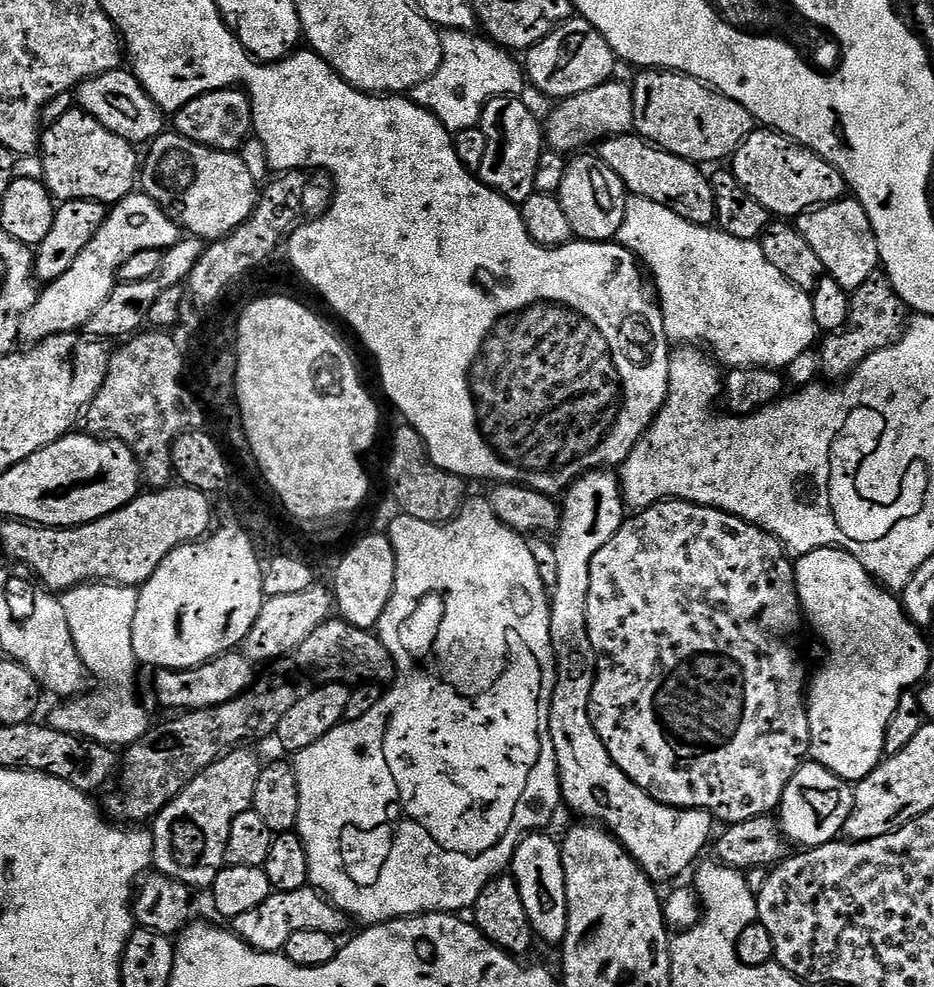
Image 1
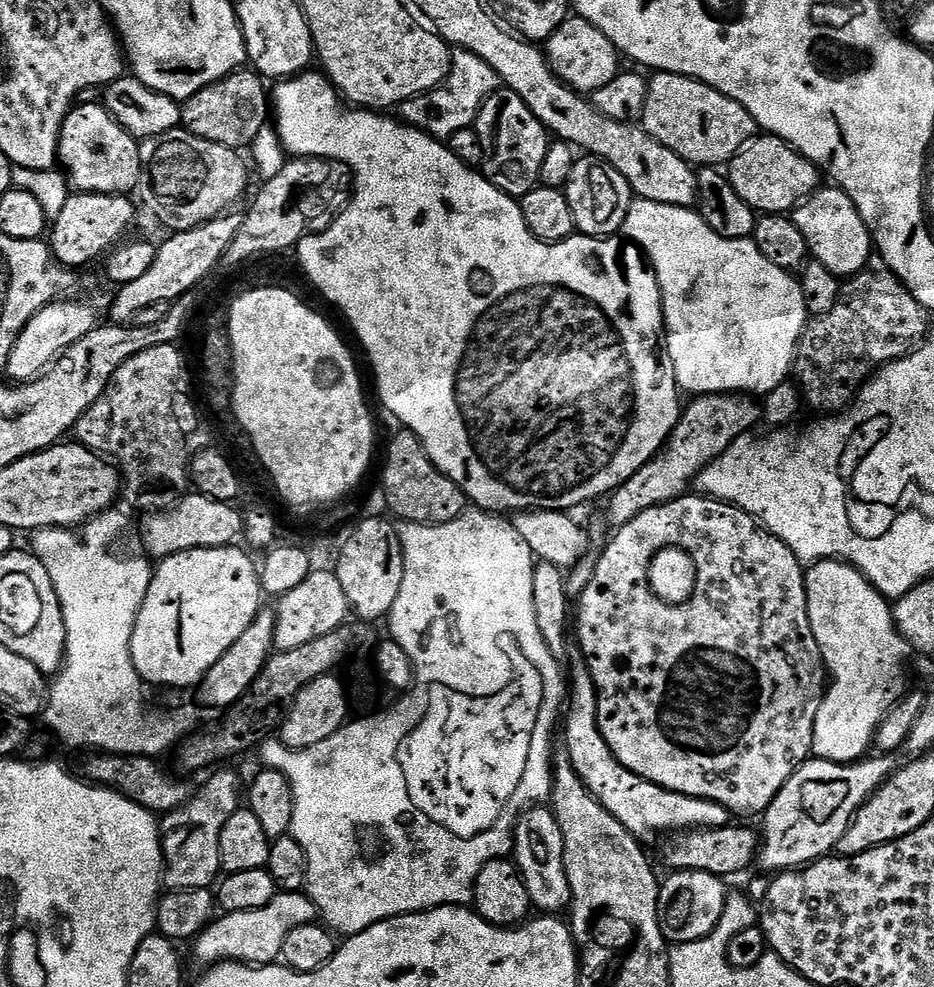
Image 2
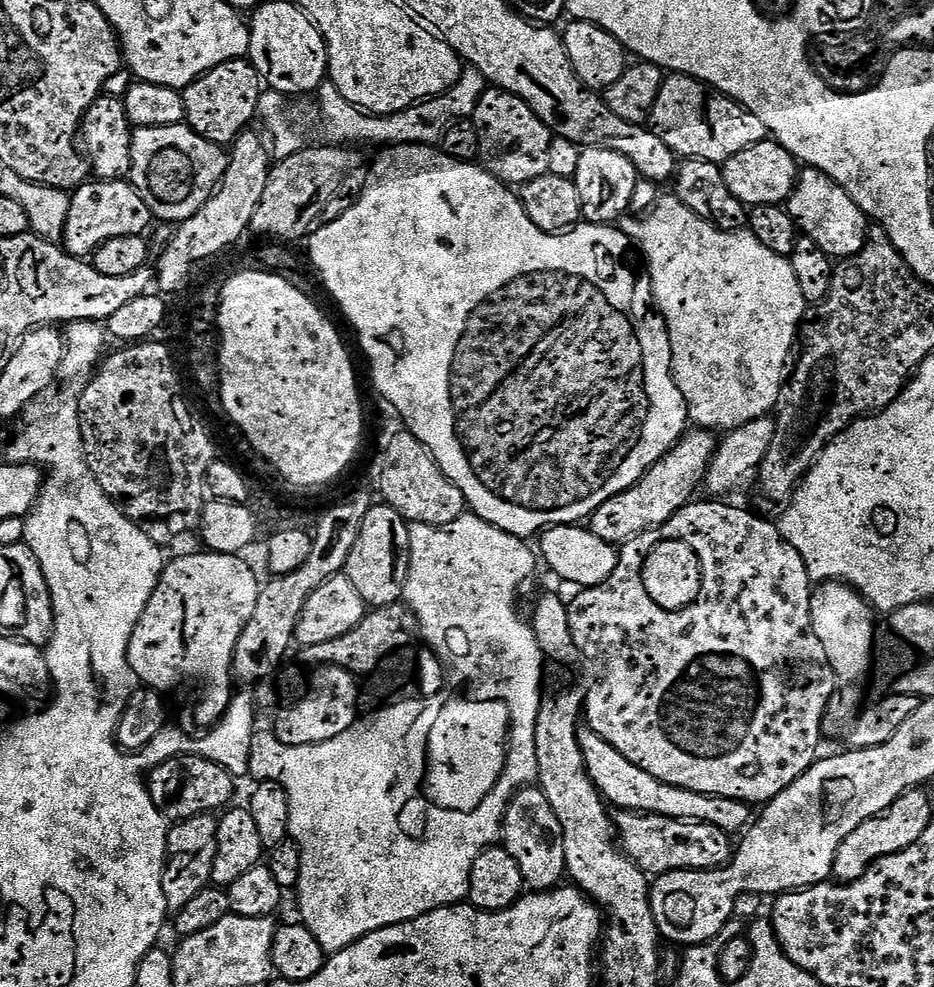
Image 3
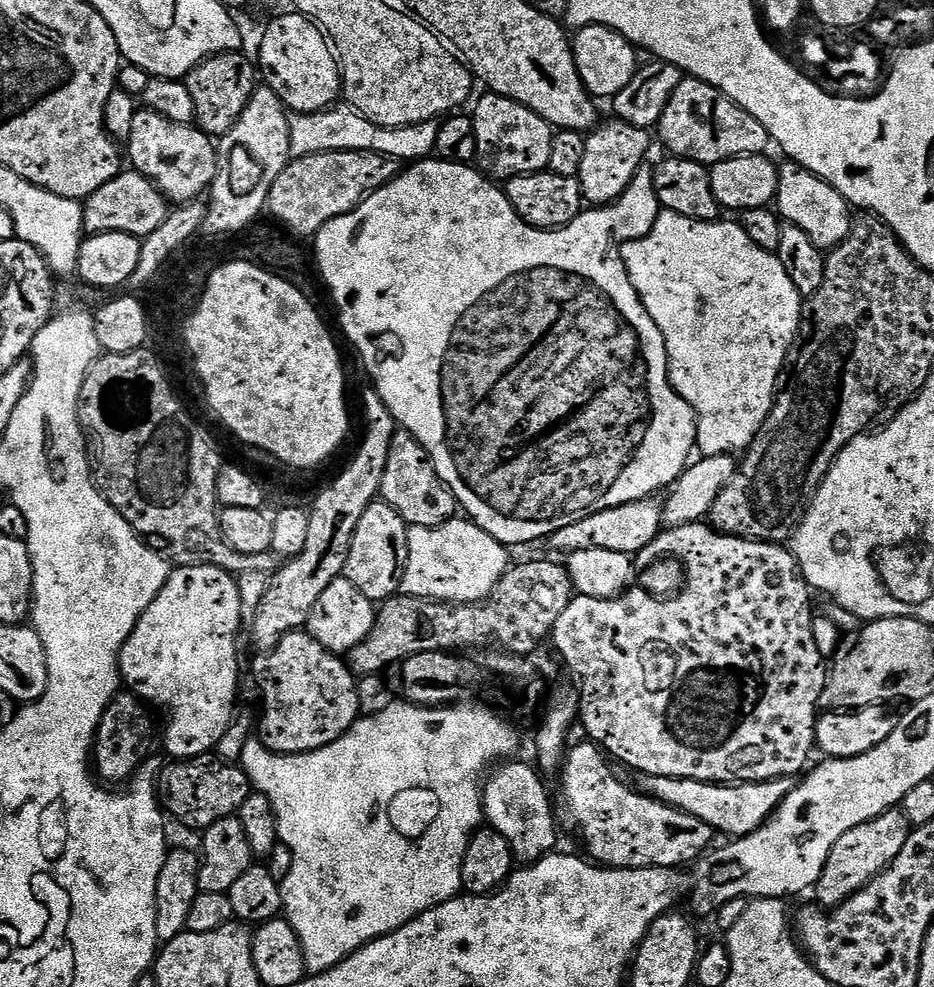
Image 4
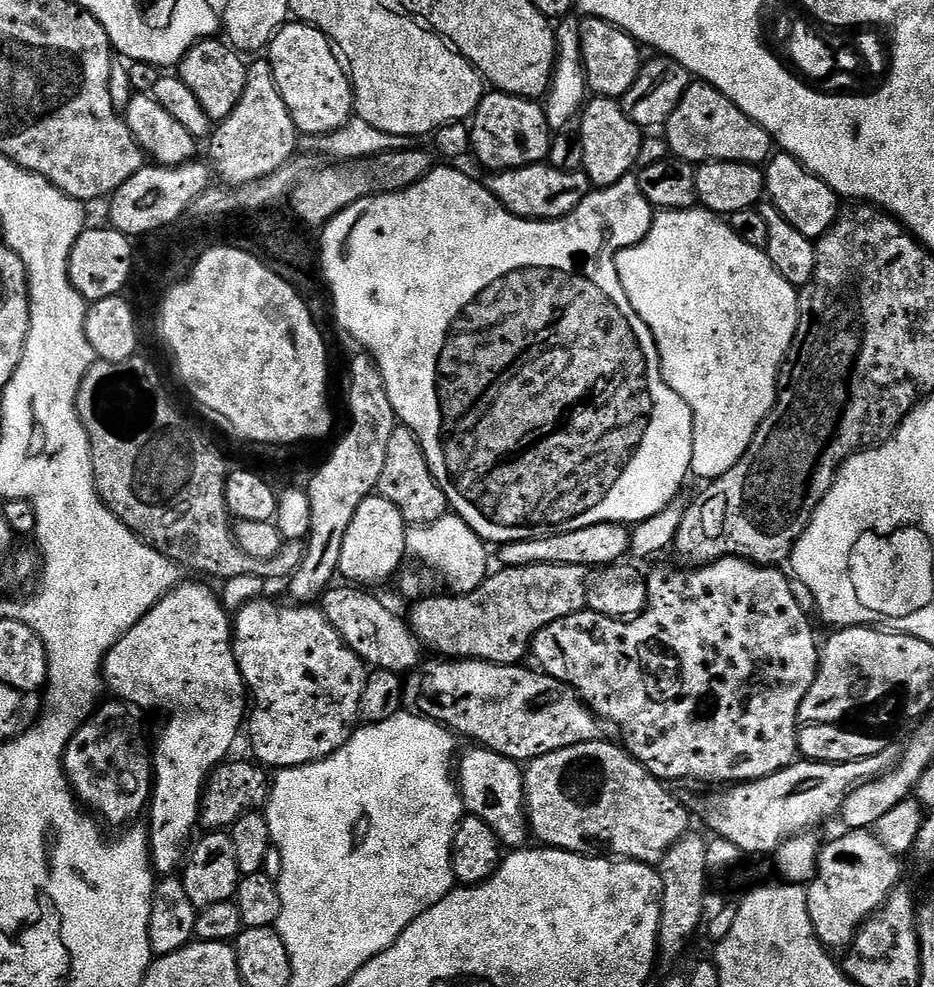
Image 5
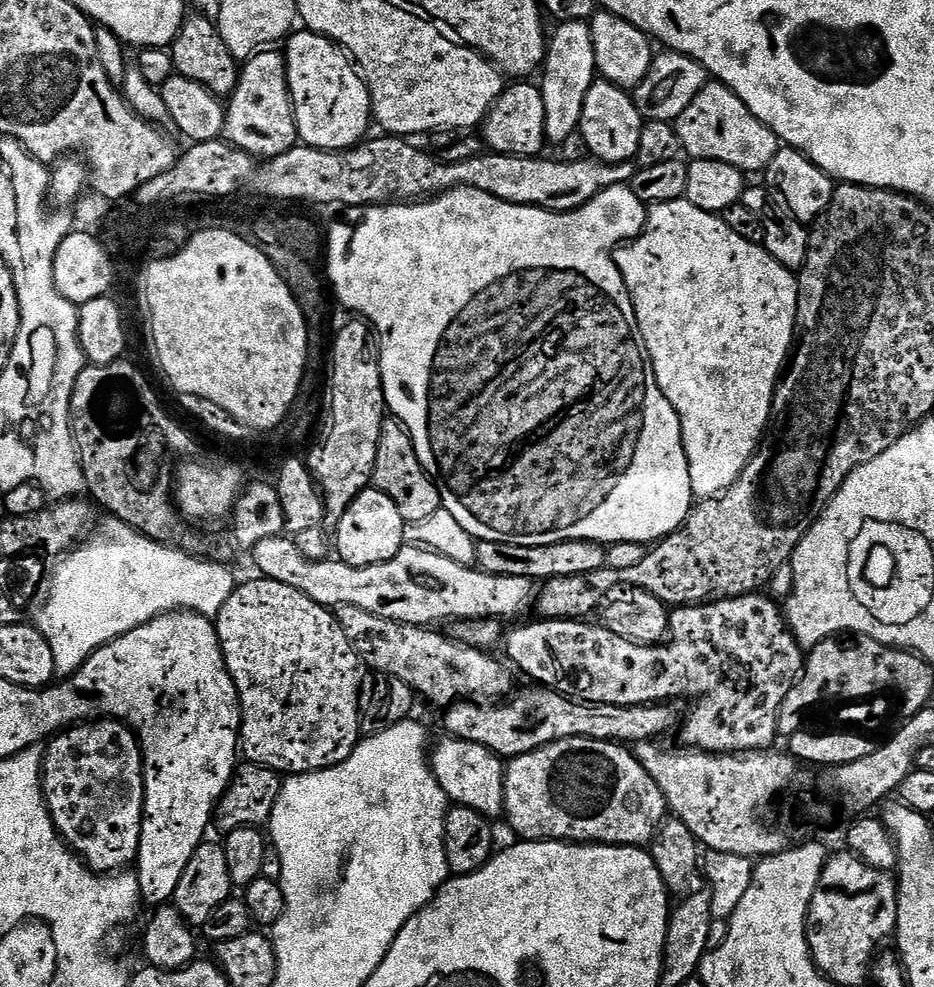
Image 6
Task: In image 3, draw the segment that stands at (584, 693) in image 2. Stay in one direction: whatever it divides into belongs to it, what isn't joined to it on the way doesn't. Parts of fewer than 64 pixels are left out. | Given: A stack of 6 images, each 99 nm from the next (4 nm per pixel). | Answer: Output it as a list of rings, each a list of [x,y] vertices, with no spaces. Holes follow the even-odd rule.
[[[586,726],[579,729],[578,742],[582,750],[582,758],[586,762],[586,770],[594,782],[594,786],[613,809],[639,812],[649,816],[669,816],[675,820],[701,820],[718,826],[729,834],[736,834],[736,831],[739,833],[741,830],[747,829],[753,819],[753,809],[749,805],[743,804],[741,800],[707,796],[678,786],[670,786],[666,782],[646,774],[646,770],[638,770],[638,766],[634,766],[634,762],[622,758],[622,754],[618,754],[618,750],[614,750],[614,746],[607,744],[603,738],[594,734]]]

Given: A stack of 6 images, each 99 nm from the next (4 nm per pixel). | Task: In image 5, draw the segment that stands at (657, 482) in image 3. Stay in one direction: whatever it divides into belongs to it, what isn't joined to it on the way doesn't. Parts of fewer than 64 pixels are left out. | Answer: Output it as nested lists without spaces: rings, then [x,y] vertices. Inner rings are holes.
[[[595,524],[586,526],[582,530],[570,530],[553,536],[499,545],[498,552],[501,560],[499,563],[506,568],[518,568],[531,564],[561,564],[596,570],[601,566],[611,566],[623,561],[629,555],[629,537],[630,532],[625,525]]]

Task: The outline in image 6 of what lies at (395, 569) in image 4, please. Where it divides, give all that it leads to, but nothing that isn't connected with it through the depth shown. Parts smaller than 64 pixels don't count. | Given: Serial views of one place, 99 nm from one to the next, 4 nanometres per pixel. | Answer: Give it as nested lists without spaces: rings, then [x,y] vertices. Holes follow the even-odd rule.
[[[369,486],[362,494],[358,494],[358,498],[354,498],[354,502],[350,502],[346,514],[335,521],[335,555],[355,568],[386,562],[405,547],[404,526],[402,514],[398,514],[398,506],[394,506],[394,502],[390,502],[390,498],[386,498],[386,494],[379,492],[375,486]]]

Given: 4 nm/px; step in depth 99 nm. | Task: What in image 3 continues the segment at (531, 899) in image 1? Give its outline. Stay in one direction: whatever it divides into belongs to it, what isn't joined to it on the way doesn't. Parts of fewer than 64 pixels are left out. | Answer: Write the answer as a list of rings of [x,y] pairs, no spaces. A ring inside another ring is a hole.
[[[539,786],[521,788],[509,802],[504,815],[502,847],[511,854],[514,862],[518,862],[518,870],[522,870],[522,878],[529,889],[546,892],[565,879],[562,826]]]

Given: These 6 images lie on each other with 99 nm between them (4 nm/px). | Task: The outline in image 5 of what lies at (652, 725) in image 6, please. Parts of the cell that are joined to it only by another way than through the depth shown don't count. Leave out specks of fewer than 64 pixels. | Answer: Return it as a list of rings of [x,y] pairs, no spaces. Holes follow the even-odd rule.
[[[453,659],[438,663],[440,664],[426,672],[416,672],[405,679],[405,707],[443,724],[459,737],[466,736],[472,742],[491,748],[517,762],[537,760],[542,758],[542,754],[554,754],[554,750],[578,746],[578,742],[609,739],[609,725],[577,696],[576,691],[542,670],[526,668],[524,664],[496,664],[485,660]]]

